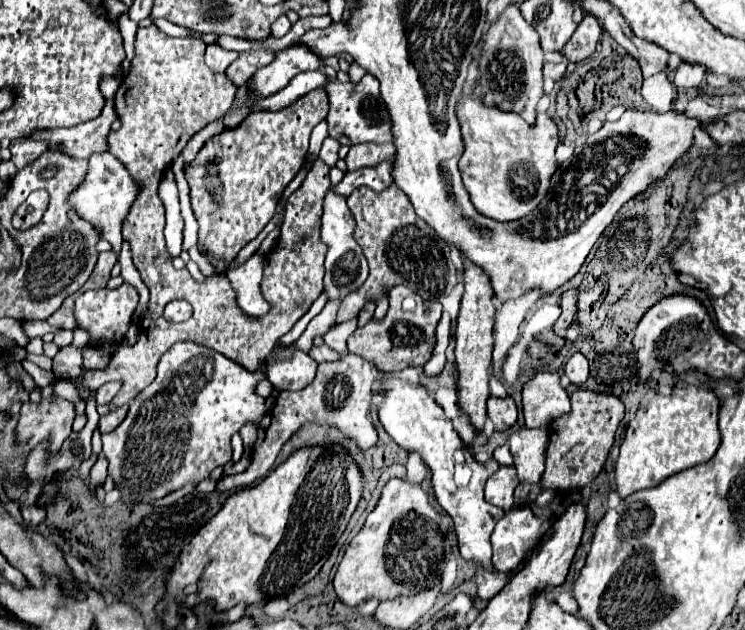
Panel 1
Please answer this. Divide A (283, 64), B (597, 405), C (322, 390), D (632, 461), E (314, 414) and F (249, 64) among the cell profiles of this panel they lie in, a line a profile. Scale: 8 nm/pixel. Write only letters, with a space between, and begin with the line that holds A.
A
B
C E
D
F

